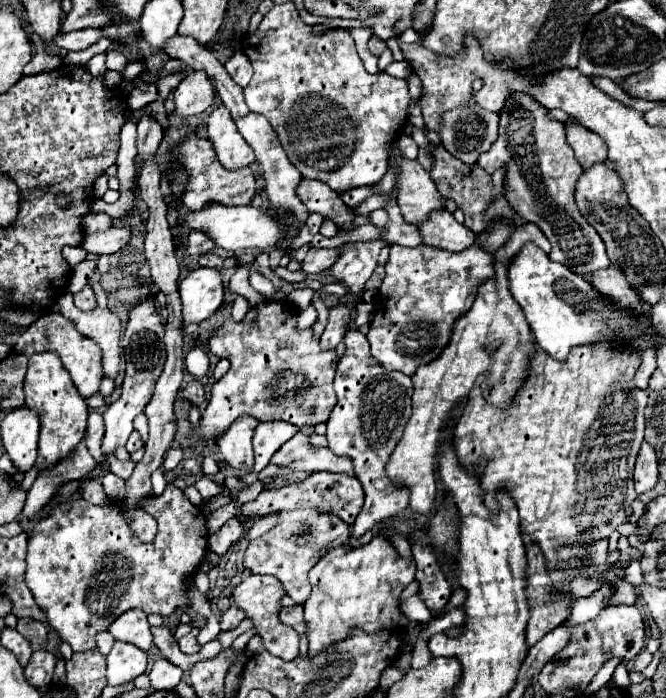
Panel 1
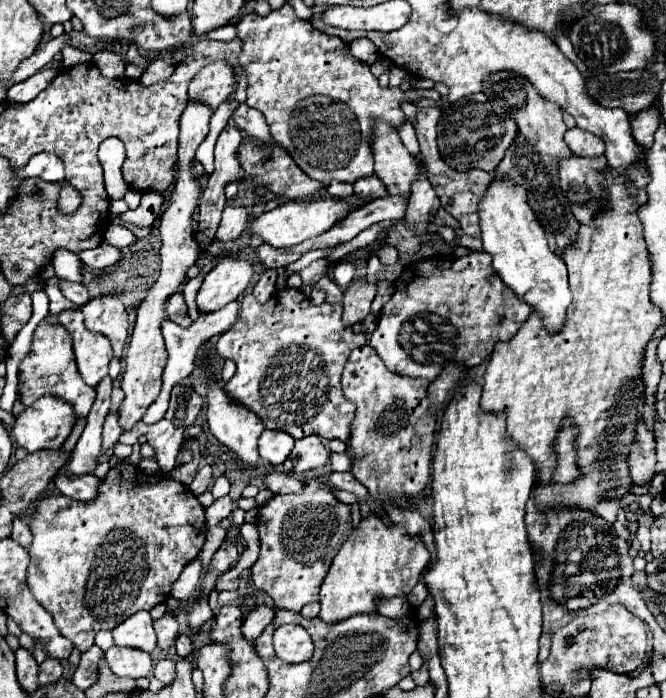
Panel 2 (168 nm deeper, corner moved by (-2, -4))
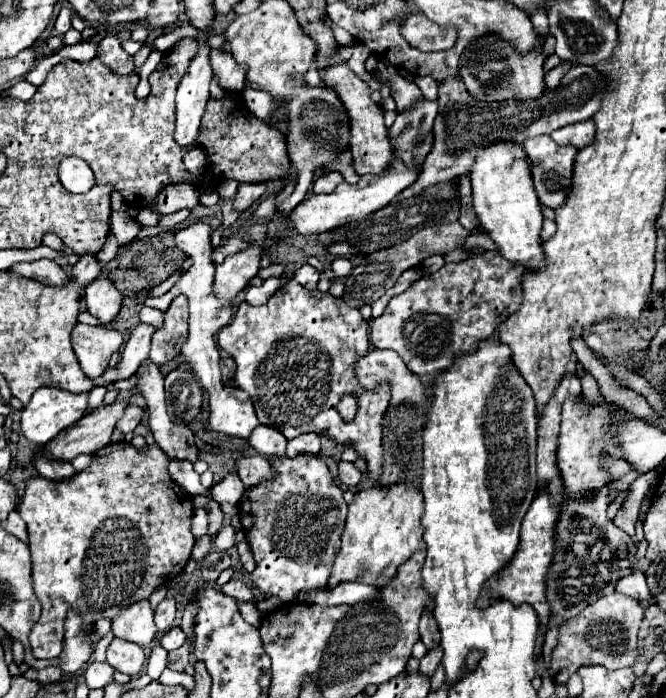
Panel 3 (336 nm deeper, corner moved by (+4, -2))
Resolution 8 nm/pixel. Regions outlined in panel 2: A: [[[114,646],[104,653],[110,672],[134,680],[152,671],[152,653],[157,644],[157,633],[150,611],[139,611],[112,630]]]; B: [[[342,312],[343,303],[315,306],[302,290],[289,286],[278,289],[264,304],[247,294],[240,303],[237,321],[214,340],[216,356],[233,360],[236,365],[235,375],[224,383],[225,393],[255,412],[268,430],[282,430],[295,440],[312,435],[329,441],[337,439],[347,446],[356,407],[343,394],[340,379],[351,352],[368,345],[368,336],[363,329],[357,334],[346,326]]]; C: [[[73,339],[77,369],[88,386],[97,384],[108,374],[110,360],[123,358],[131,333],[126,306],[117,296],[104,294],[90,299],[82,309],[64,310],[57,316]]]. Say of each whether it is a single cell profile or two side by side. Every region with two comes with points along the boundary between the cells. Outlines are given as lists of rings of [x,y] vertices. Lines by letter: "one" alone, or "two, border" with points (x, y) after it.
A: two, border (114, 645), (136, 647), (149, 653)
B: one
C: two, border (82, 309), (84, 325), (93, 331), (102, 333), (109, 340), (114, 356)

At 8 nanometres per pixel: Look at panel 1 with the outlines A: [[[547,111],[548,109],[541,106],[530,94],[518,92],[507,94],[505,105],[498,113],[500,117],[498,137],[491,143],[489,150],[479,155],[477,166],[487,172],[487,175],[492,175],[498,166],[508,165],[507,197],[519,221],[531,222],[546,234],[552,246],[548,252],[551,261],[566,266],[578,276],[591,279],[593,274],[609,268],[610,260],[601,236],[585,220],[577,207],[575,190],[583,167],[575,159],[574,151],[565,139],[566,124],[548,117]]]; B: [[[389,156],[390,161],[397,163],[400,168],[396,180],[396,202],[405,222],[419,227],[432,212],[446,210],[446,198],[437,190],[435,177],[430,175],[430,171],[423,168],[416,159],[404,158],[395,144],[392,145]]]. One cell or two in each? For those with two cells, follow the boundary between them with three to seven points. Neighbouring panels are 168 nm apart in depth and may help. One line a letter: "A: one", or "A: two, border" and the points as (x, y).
A: one
B: one

